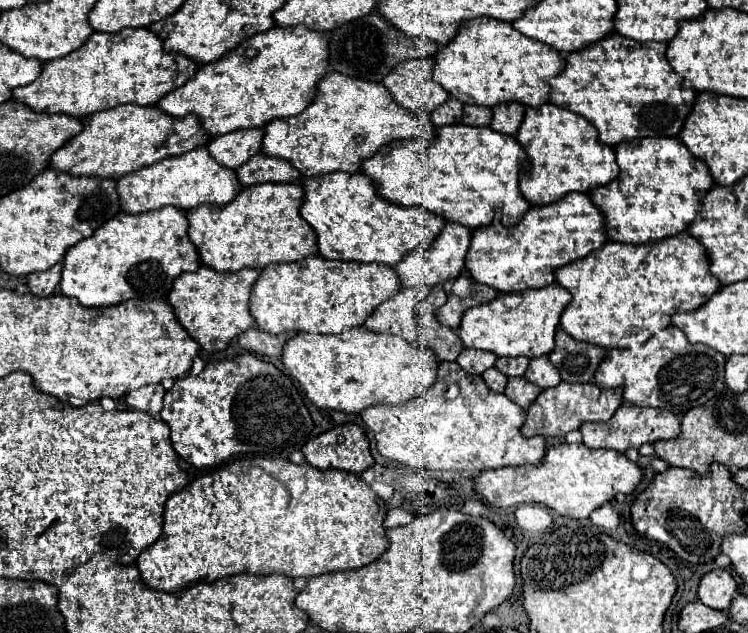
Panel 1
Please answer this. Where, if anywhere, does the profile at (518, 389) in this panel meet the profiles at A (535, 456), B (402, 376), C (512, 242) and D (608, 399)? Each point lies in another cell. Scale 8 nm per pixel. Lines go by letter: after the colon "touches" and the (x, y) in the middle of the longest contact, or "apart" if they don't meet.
A: touches (514, 401)
B: apart
C: apart
D: touches (534, 399)

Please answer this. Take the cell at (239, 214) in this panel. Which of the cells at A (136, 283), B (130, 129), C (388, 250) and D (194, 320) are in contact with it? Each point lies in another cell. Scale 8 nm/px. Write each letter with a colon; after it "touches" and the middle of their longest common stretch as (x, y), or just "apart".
A: touches (190, 240)
B: apart
C: touches (304, 219)
D: touches (229, 271)

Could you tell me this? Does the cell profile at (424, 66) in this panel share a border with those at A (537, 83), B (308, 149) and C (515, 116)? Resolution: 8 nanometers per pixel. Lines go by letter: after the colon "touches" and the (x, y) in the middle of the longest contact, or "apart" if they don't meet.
A: touches (437, 81)
B: touches (399, 105)
C: apart

